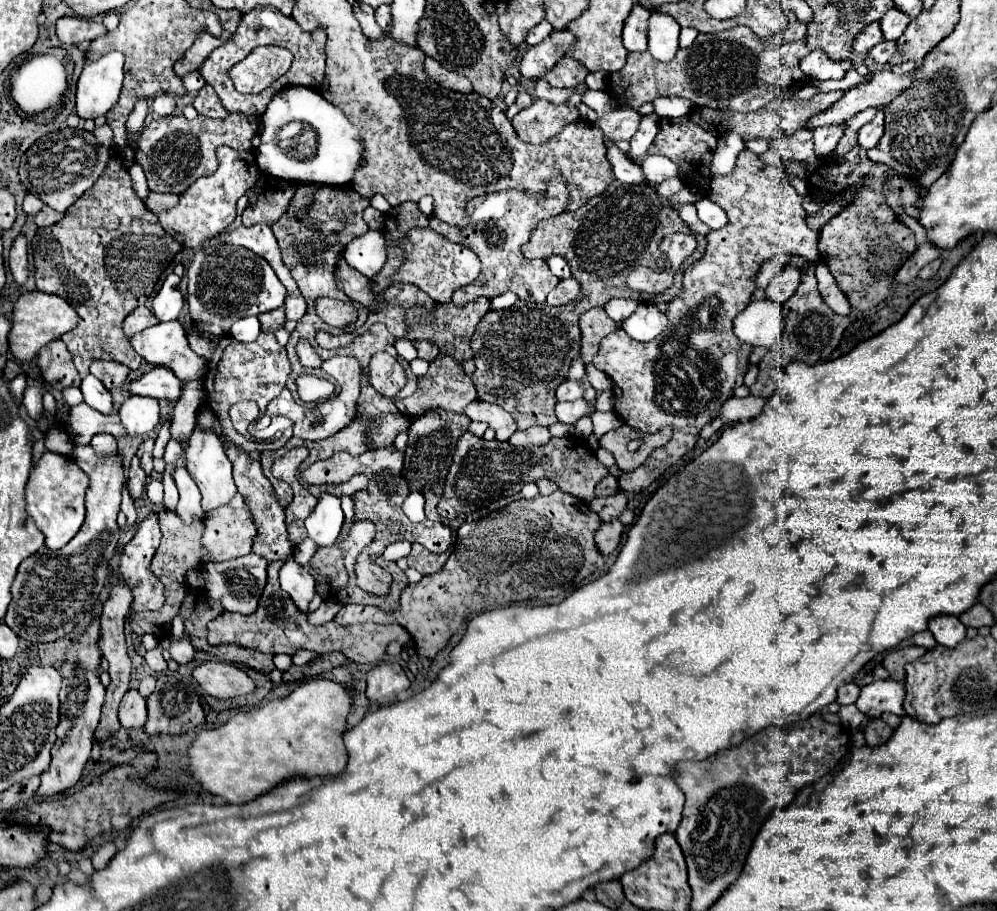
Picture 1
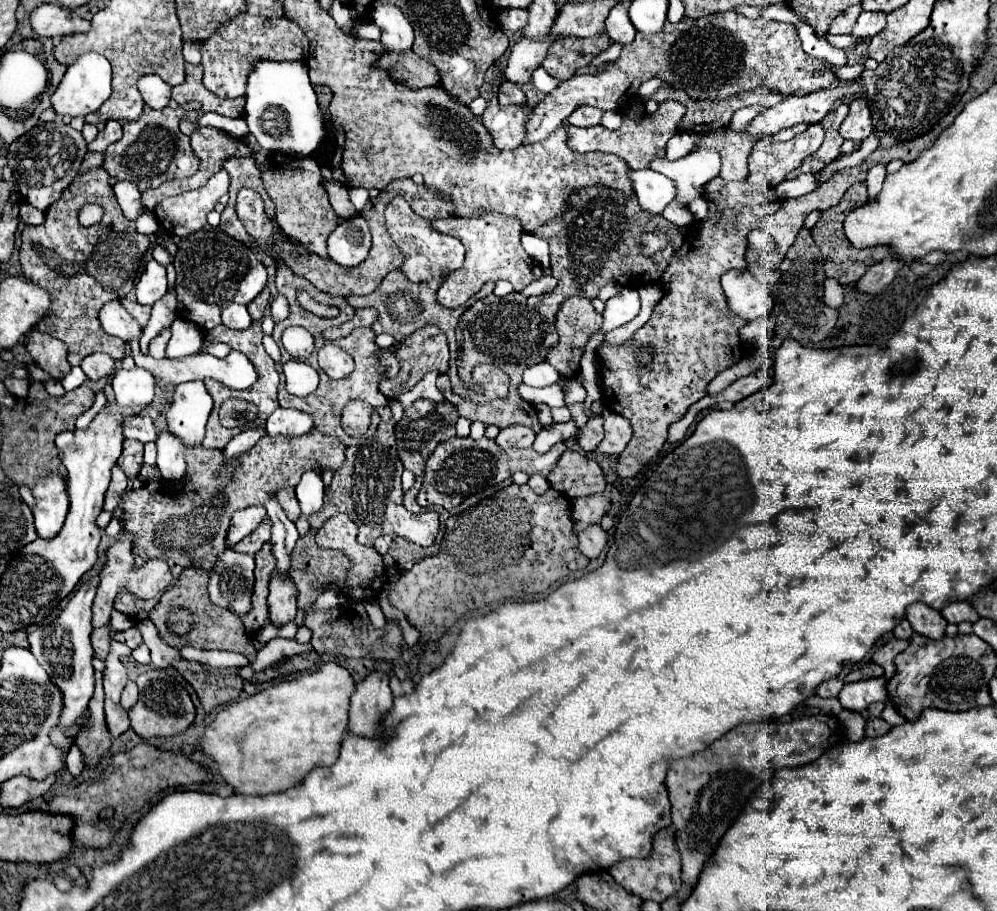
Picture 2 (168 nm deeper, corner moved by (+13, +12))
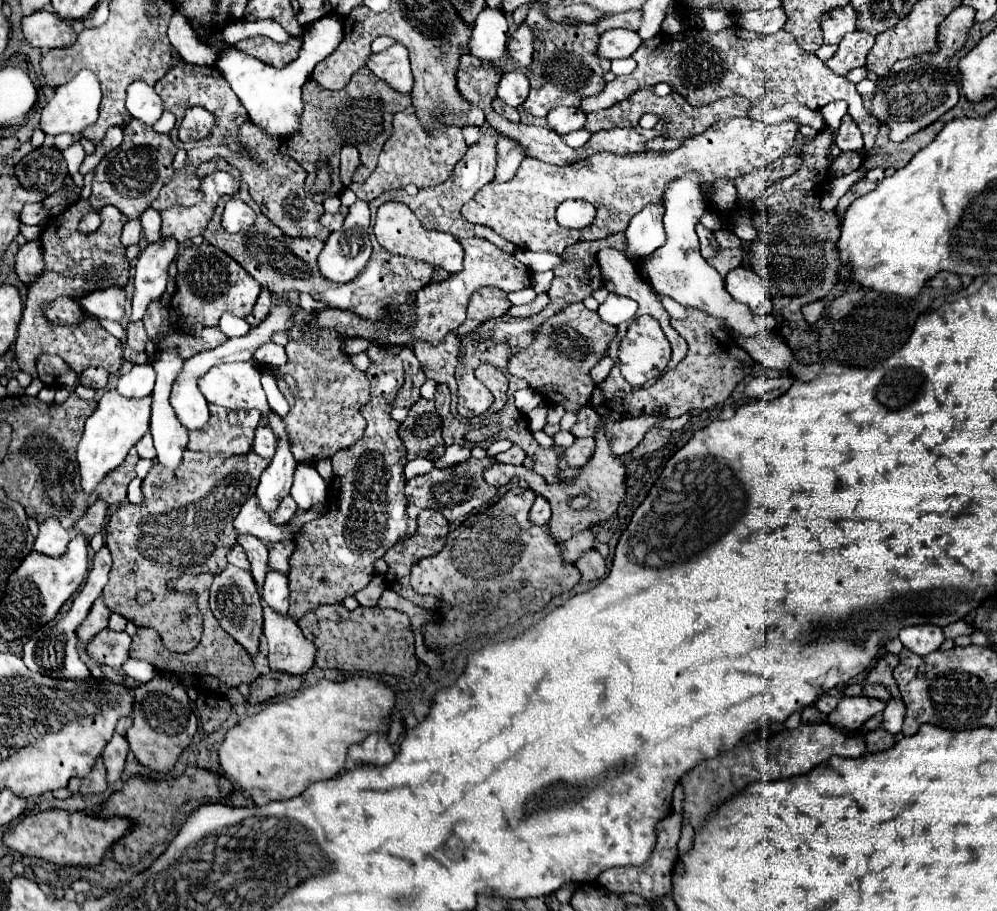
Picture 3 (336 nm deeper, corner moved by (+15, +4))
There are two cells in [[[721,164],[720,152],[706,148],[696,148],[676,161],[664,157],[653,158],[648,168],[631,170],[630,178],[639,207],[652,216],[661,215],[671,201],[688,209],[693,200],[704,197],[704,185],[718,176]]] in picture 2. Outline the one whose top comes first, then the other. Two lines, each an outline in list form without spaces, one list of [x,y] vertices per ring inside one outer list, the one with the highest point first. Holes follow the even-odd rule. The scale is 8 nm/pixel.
[[[696,148],[680,159],[653,158],[650,169],[674,182],[674,201],[684,209],[696,198],[704,197],[704,185],[718,176],[721,168],[718,150]]]
[[[650,167],[631,170],[630,178],[639,207],[648,215],[661,215],[675,199],[674,182]]]

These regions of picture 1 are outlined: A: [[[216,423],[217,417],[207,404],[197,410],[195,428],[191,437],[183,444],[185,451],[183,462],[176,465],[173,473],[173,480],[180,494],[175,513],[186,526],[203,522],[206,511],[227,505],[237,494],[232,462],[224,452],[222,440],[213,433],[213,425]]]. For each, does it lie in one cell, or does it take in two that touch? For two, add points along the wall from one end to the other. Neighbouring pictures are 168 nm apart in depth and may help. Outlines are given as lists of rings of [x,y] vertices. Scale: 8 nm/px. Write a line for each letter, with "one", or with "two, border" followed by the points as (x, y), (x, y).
A: two, border (183, 461), (186, 471), (197, 486), (200, 493), (200, 505), (205, 511)

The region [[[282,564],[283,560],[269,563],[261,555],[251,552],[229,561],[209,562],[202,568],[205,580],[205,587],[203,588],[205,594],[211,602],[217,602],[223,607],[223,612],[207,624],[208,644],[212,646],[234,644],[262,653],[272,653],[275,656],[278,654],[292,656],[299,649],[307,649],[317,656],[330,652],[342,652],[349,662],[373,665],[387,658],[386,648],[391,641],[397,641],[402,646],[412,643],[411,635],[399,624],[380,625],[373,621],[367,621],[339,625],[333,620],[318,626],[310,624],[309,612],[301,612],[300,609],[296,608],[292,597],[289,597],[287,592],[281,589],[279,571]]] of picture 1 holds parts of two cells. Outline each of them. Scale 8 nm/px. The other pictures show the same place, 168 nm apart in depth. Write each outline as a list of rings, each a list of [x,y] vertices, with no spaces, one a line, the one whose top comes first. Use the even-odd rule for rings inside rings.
[[[254,552],[229,561],[209,562],[202,568],[205,580],[203,590],[209,600],[220,604],[223,610],[243,615],[253,613],[267,582],[268,564],[264,557]]]
[[[283,560],[272,562],[267,567],[267,582],[260,596],[259,605],[253,613],[243,615],[223,610],[220,615],[207,624],[207,640],[212,646],[225,644],[239,645],[262,653],[273,655],[294,655],[299,649],[307,649],[320,656],[330,652],[342,652],[349,662],[375,664],[387,658],[386,648],[391,641],[400,645],[412,643],[411,635],[399,624],[380,625],[373,621],[339,625],[333,620],[326,624],[312,625],[309,623],[309,612],[301,612],[281,589],[279,571]]]

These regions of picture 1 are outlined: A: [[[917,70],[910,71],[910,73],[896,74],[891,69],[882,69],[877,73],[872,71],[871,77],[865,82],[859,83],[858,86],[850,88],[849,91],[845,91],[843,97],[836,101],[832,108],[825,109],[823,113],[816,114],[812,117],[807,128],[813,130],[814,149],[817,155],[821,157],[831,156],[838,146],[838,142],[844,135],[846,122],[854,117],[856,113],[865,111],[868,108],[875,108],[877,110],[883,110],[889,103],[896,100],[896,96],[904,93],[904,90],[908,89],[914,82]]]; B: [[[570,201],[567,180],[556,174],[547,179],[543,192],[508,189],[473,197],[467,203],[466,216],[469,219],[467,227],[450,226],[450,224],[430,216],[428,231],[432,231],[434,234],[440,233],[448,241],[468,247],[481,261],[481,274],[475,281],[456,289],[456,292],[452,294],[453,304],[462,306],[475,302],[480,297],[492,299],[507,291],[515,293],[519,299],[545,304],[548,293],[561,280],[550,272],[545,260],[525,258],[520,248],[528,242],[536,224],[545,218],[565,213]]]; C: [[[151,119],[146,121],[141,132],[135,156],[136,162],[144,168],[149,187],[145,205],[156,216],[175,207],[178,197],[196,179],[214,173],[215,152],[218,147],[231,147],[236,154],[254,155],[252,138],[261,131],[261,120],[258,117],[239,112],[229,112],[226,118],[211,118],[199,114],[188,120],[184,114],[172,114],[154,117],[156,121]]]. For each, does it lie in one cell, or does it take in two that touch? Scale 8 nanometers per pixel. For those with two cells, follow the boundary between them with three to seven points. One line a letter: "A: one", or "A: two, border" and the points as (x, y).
A: two, border (845, 122), (824, 124), (812, 129)
B: one
C: two, border (149, 190), (171, 192), (178, 196)

